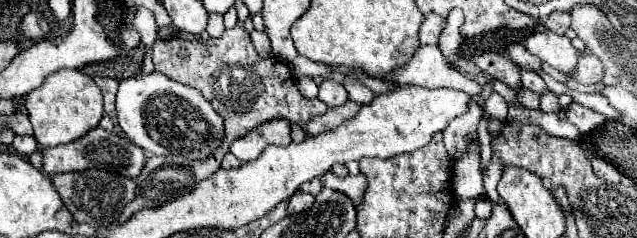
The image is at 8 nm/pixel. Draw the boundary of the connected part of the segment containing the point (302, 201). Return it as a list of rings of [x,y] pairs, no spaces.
[[[298,191],[298,193],[294,193],[294,197],[290,197],[286,211],[288,211],[288,215],[296,215],[296,213],[308,209],[312,203],[314,203],[314,197],[312,195],[306,195],[306,193]]]

